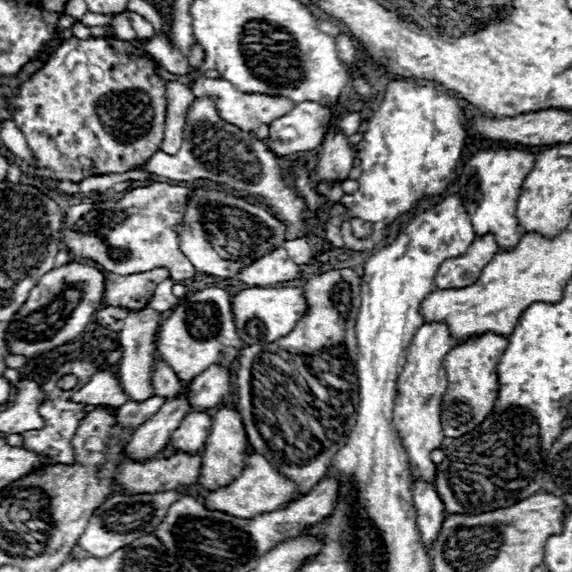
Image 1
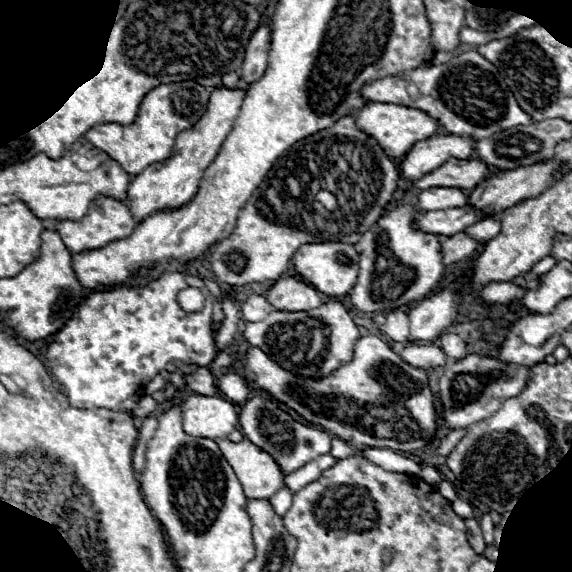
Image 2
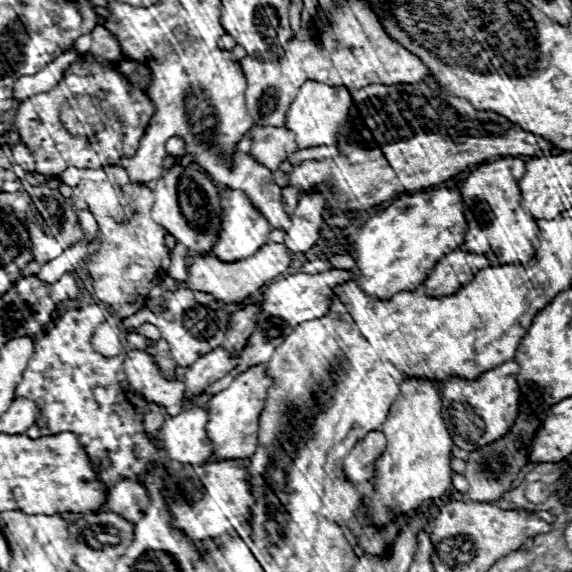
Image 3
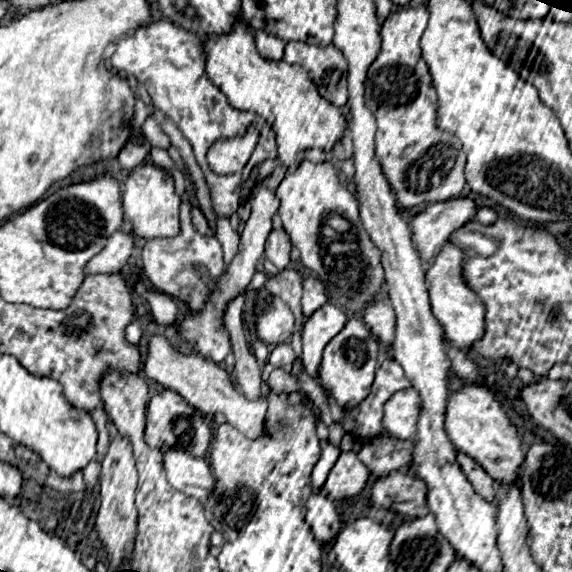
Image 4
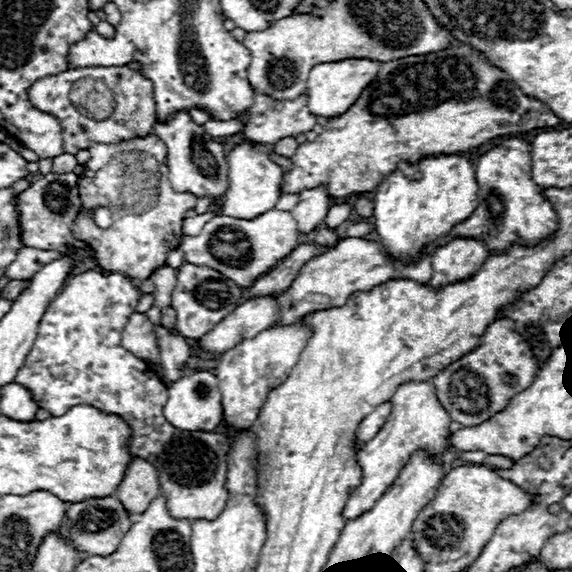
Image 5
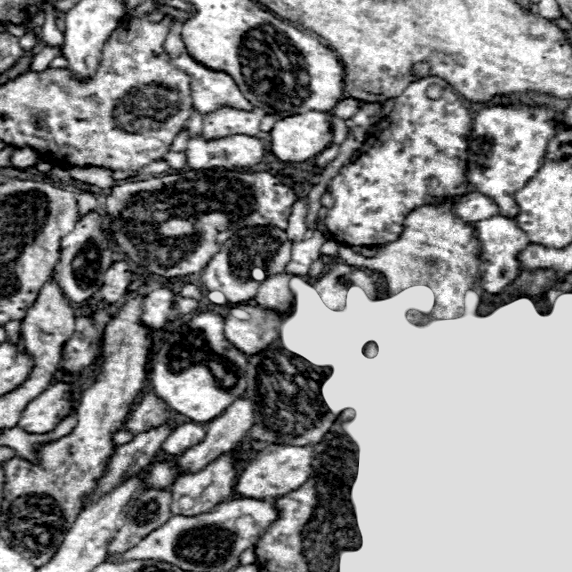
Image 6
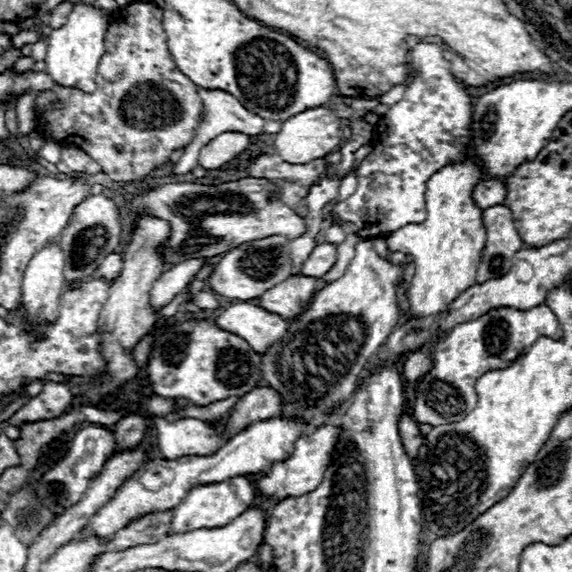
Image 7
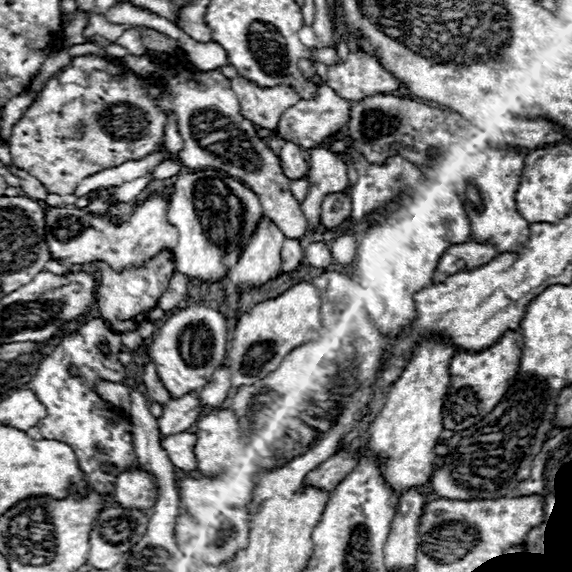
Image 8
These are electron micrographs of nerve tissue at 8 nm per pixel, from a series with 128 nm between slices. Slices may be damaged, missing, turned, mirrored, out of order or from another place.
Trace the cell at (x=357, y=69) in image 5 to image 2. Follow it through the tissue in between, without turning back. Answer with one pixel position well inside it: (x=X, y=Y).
(x=216, y=417)

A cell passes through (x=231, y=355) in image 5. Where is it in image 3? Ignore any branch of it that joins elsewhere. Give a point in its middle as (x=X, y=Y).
(x=234, y=413)

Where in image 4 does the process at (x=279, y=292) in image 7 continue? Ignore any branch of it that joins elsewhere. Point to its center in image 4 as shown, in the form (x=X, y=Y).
(x=314, y=295)

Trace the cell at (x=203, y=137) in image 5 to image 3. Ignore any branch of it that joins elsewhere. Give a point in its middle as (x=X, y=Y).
(x=188, y=207)

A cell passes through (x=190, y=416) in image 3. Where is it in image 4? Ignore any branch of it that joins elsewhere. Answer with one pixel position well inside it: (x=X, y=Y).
(x=402, y=410)

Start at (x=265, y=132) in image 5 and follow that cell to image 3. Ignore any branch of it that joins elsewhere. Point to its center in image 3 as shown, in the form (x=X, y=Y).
(x=271, y=146)

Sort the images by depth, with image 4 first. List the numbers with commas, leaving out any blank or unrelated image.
4, 7, 6, 2, 1, 8, 3, 5

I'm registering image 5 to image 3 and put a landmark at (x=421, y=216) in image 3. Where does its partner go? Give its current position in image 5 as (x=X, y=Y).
(x=432, y=193)

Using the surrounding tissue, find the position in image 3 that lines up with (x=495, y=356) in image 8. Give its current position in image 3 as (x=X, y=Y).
(x=492, y=376)

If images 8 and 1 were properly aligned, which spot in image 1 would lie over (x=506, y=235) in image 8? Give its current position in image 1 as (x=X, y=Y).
(x=501, y=243)

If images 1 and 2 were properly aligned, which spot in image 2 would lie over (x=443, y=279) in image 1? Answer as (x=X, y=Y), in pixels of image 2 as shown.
(x=132, y=223)

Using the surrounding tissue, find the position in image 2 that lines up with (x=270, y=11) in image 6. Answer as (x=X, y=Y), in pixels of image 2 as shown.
(x=175, y=538)

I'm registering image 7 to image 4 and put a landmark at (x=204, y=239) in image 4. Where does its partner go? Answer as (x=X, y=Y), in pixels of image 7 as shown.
(x=302, y=190)

